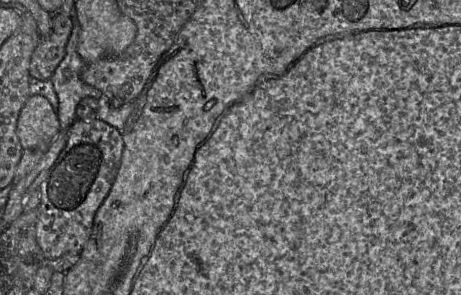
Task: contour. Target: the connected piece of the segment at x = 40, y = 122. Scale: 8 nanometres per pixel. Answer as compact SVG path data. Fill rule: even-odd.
M31 95L17 121L17 136L23 150L46 152L61 131L57 113L42 95Z

